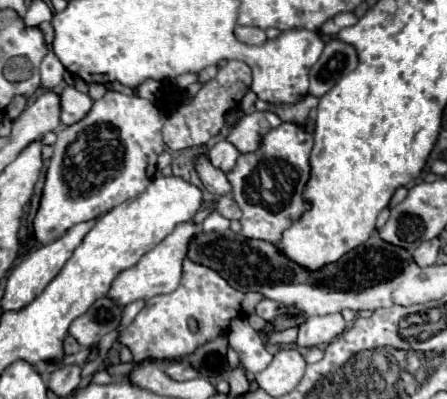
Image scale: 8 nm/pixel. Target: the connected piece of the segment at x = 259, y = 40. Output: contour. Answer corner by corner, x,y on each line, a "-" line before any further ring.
236,27
236,39
248,45
262,45
266,41
266,33
258,27

